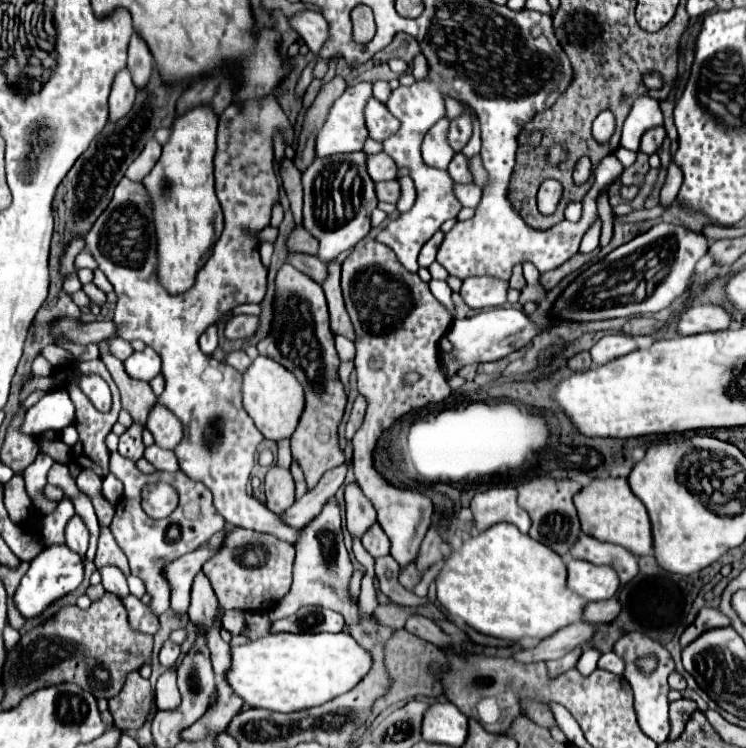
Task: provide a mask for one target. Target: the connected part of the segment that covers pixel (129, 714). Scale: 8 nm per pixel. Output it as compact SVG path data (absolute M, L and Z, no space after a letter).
M137 671L129 673L121 693L108 700L108 710L111 711L115 725L121 731L143 727L151 715L151 707L153 707L151 685Z

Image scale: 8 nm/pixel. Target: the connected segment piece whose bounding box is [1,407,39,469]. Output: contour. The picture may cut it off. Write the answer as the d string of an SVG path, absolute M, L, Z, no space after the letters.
M19 407L19 413L11 421L11 425L7 429L5 445L1 449L1 463L5 463L11 469L25 469L25 467L29 467L35 461L35 457L39 455L35 437L23 435L19 431L19 427L23 423L23 417L25 417L25 409Z

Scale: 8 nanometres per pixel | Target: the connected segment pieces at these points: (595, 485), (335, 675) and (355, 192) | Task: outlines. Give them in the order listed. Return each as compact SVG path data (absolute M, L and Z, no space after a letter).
M625 477L593 479L575 495L575 507L579 513L581 531L585 535L597 537L599 541L621 545L637 557L653 553L653 537L651 537L651 523L647 509L633 495Z
M275 633L231 649L231 669L227 675L233 691L251 707L279 713L301 711L323 705L333 697L351 691L373 665L373 657L349 633L293 635Z
M365 151L337 153L335 157L315 157L315 161L307 167L307 171L301 173L301 183L303 183L303 197L305 197L303 225L319 241L317 257L321 261L335 259L339 253L353 249L361 239L367 237L367 233L371 231L371 211L377 207L377 197L375 197L375 183L367 173Z

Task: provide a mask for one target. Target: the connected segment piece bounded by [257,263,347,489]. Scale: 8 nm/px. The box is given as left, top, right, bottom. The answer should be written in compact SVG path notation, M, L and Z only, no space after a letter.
M285 263L277 273L273 329L267 339L257 343L257 349L263 357L271 357L273 361L287 367L305 387L305 411L297 431L291 437L291 451L293 461L305 473L307 489L313 489L327 469L333 469L345 461L345 455L339 449L337 429L345 411L347 397L337 377L339 357L335 351L333 333L329 329L329 313L323 287L289 263Z

